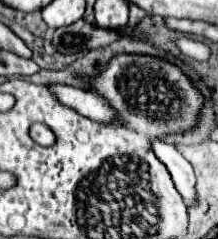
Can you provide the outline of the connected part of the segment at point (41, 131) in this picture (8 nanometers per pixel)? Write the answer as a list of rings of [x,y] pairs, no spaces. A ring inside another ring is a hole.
[[[31,124],[29,134],[31,134],[31,138],[33,138],[37,144],[41,144],[41,146],[51,146],[51,144],[55,144],[55,134],[53,134],[45,124]]]

